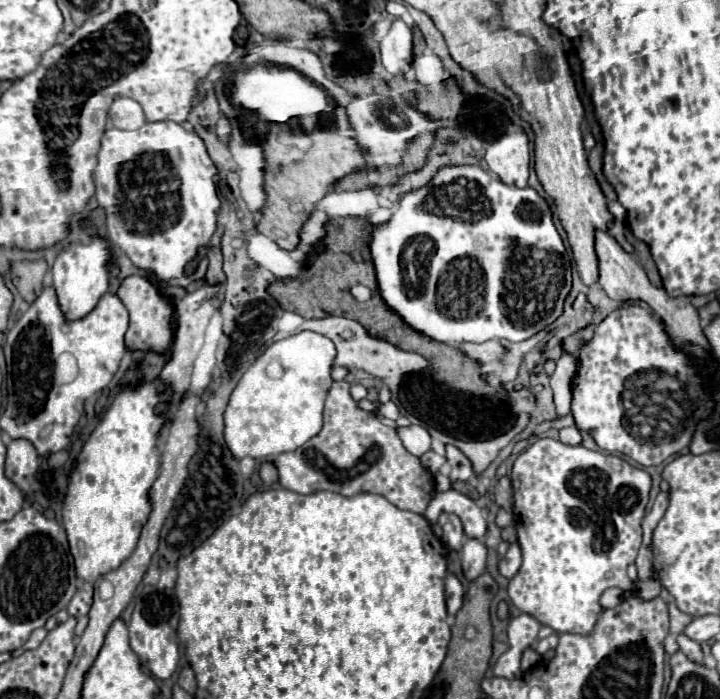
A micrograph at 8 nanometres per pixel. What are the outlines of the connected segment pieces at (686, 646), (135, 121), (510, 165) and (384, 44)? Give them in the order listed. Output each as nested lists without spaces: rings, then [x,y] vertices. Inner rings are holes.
[[[679,634],[679,636],[677,636],[677,644],[679,644],[679,648],[685,652],[685,656],[687,656],[689,660],[703,662],[703,654],[701,654],[701,646],[699,646],[699,642],[687,638],[685,634]]]
[[[115,98],[109,108],[109,116],[119,130],[135,130],[147,122],[143,108],[131,98]]]
[[[513,128],[485,152],[485,162],[503,184],[525,188],[529,178],[529,140],[521,128]]]
[[[395,20],[381,40],[383,66],[391,74],[405,74],[413,62],[413,32],[403,20]]]

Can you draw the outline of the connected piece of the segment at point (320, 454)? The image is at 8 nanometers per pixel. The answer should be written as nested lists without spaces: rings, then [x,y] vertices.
[[[333,382],[323,410],[323,430],[295,452],[285,452],[275,458],[279,470],[279,484],[299,494],[319,490],[355,496],[359,492],[373,492],[385,496],[393,506],[425,514],[431,502],[433,476],[421,466],[419,458],[409,454],[393,428],[387,428],[371,412],[357,408],[349,394],[347,382]]]

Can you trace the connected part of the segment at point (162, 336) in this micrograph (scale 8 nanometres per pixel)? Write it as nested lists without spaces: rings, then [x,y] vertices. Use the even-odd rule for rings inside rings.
[[[127,276],[115,296],[125,304],[129,310],[129,330],[125,334],[125,346],[127,350],[145,350],[145,352],[157,352],[157,354],[167,354],[169,346],[173,342],[173,318],[175,318],[175,306],[169,302],[165,294],[159,292],[149,280],[141,276]]]

